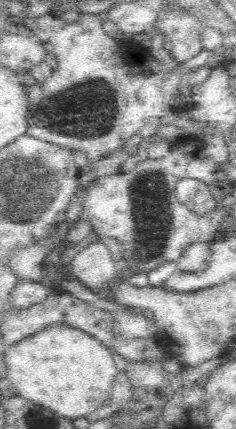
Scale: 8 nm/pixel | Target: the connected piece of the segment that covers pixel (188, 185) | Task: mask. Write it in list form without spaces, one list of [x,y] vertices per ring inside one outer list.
[[[191,177],[182,178],[174,188],[176,199],[197,214],[211,214],[215,210],[215,200],[207,185]]]

